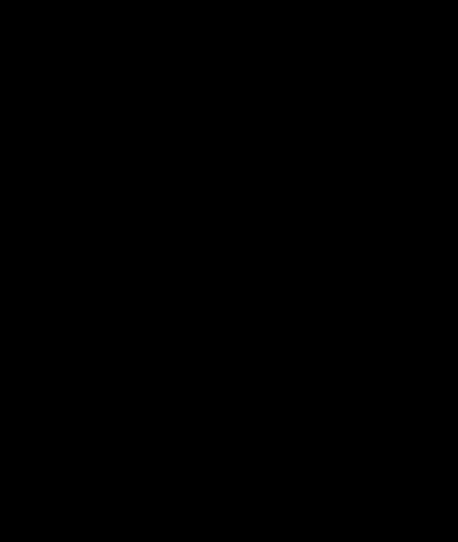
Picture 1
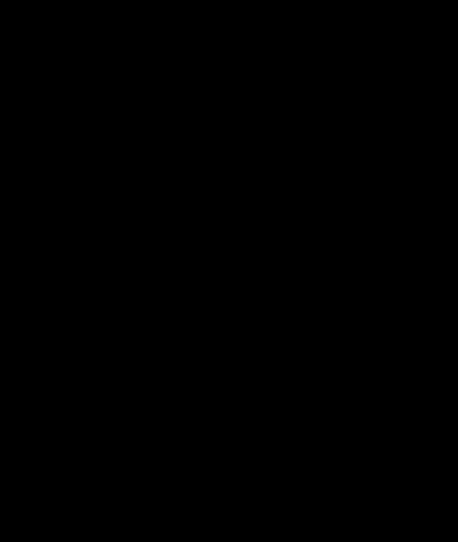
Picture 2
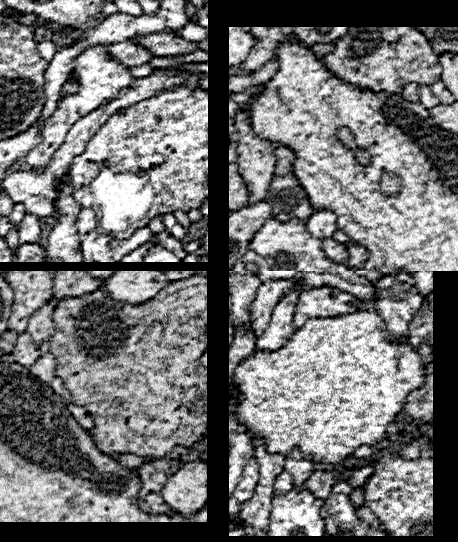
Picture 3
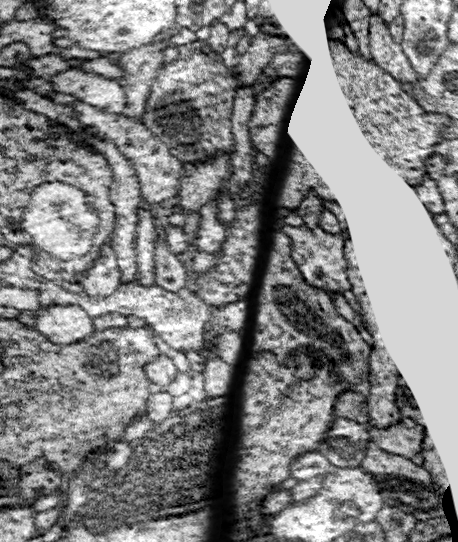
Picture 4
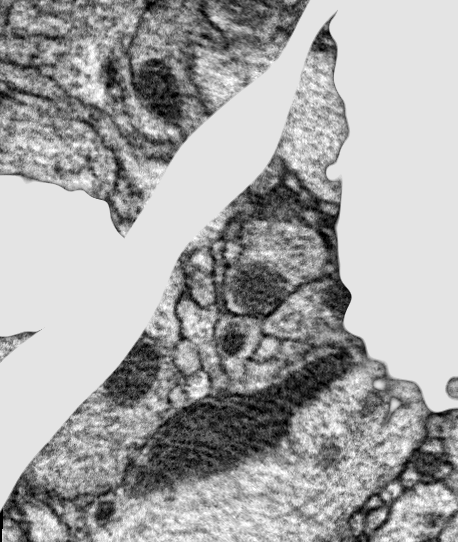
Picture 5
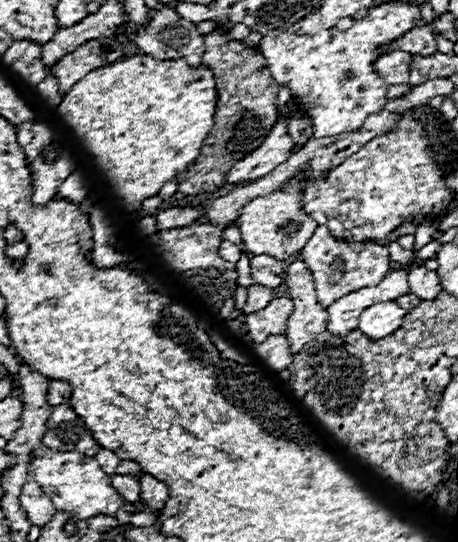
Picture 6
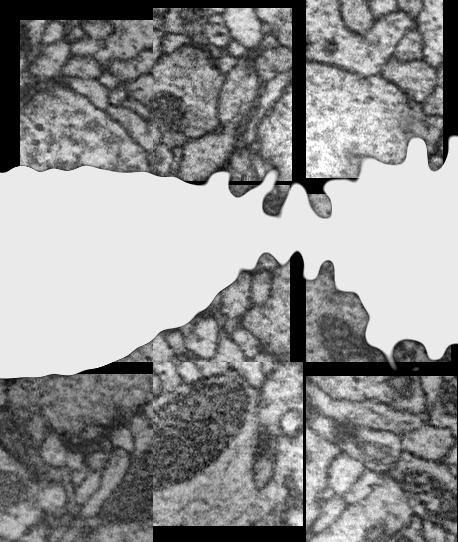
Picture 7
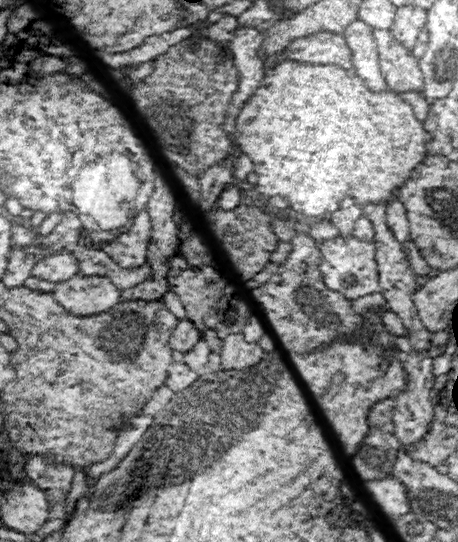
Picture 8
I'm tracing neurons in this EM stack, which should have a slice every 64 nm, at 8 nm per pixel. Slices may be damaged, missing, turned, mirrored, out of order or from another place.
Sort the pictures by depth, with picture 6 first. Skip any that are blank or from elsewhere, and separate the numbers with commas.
6, 5, 3, 8, 4, 7

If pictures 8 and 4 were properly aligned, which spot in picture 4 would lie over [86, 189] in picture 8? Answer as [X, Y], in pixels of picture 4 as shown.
[37, 219]

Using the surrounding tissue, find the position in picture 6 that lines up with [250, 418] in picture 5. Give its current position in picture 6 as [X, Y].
[245, 385]

